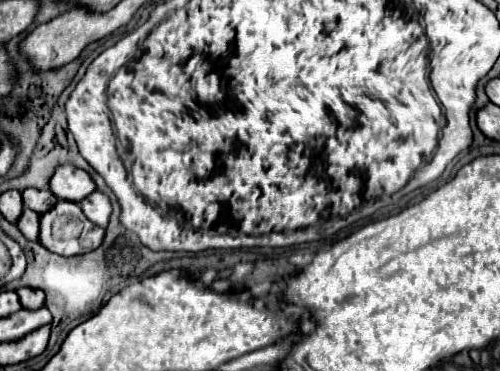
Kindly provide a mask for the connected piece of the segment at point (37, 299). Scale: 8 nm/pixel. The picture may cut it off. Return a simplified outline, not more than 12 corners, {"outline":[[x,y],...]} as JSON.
{"outline":[[16,289],[24,309],[42,309],[44,291]]}

